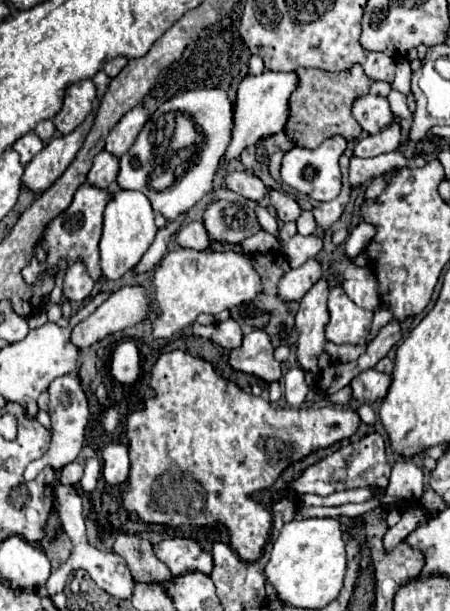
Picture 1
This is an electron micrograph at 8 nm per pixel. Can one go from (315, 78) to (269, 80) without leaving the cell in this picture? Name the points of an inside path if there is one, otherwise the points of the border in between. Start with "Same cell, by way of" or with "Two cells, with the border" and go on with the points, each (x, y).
Two cells, with the border (283, 132), (290, 114), (290, 97), (300, 86), (297, 72)

